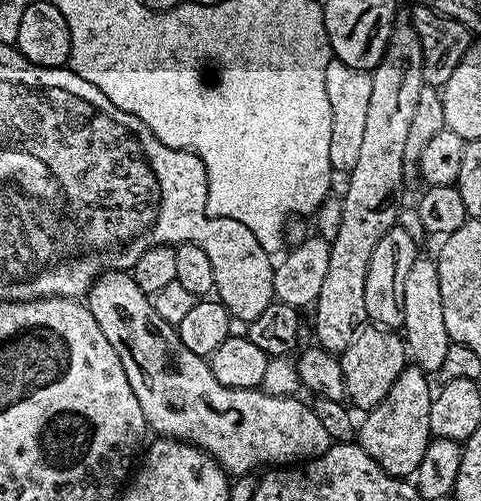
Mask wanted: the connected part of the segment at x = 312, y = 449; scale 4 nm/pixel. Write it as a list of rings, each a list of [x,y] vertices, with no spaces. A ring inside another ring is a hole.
[[[127,271],[103,273],[88,289],[86,303],[90,314],[94,314],[94,322],[102,326],[106,342],[114,346],[122,362],[122,370],[126,370],[126,378],[130,378],[130,390],[134,390],[138,406],[142,406],[145,425],[151,431],[153,428],[161,437],[195,444],[233,477],[251,473],[255,464],[295,466],[321,456],[326,449],[332,447],[334,442],[330,434],[326,434],[322,422],[318,422],[318,414],[311,403],[303,404],[296,400],[300,398],[292,394],[272,396],[260,388],[231,388],[218,382],[207,359],[182,346],[179,331],[158,316],[149,293],[140,289],[138,282],[134,282]]]

